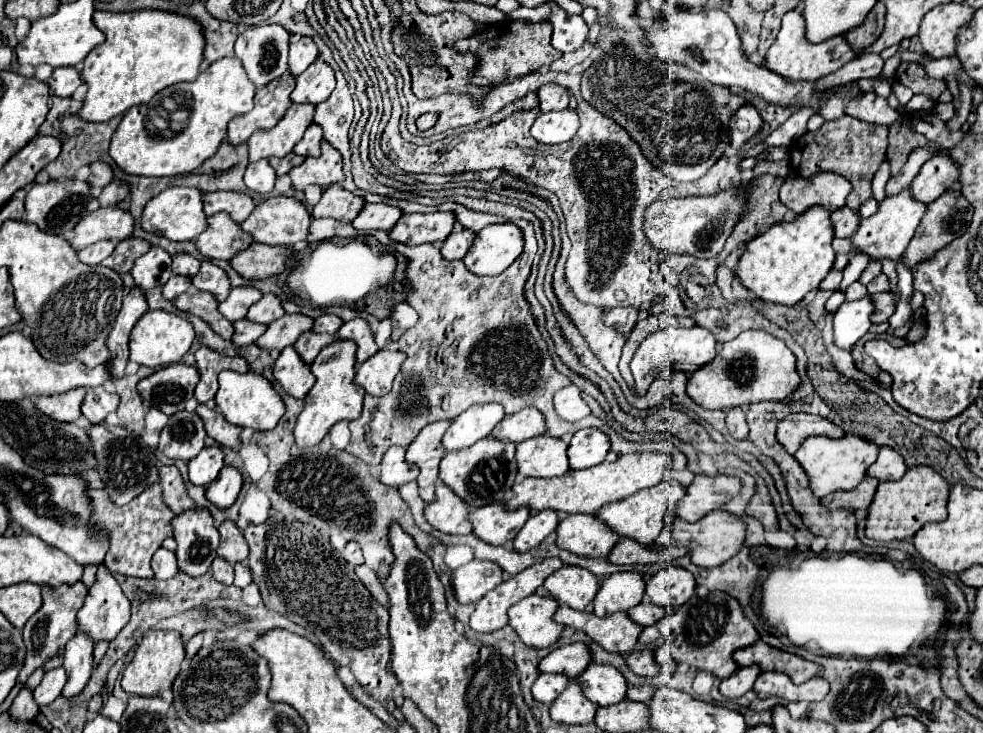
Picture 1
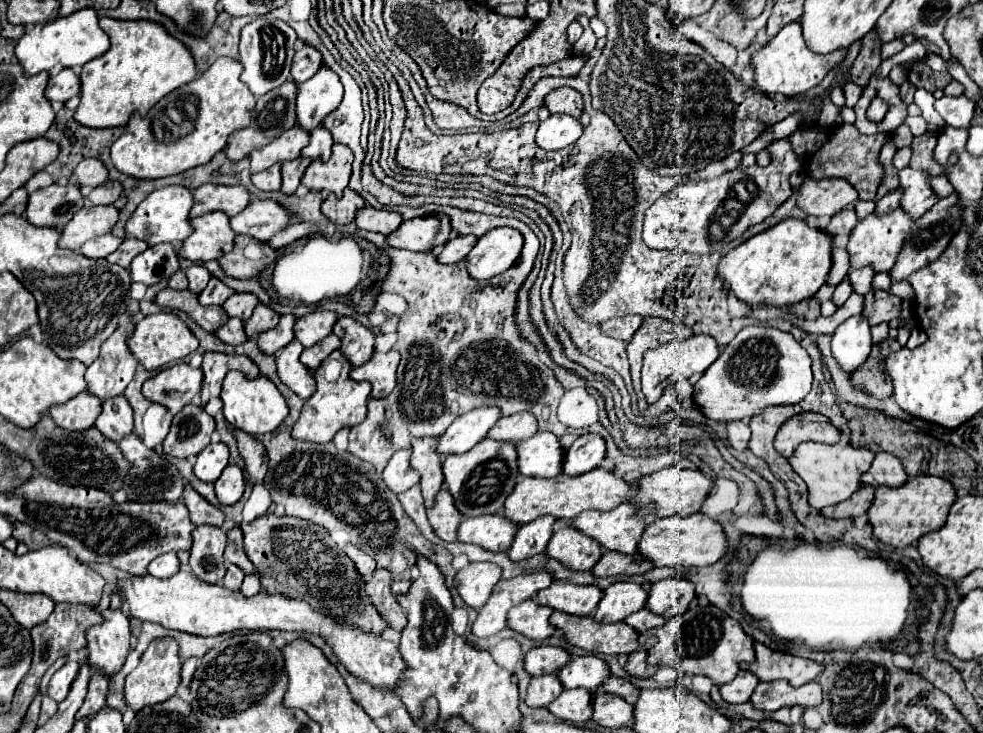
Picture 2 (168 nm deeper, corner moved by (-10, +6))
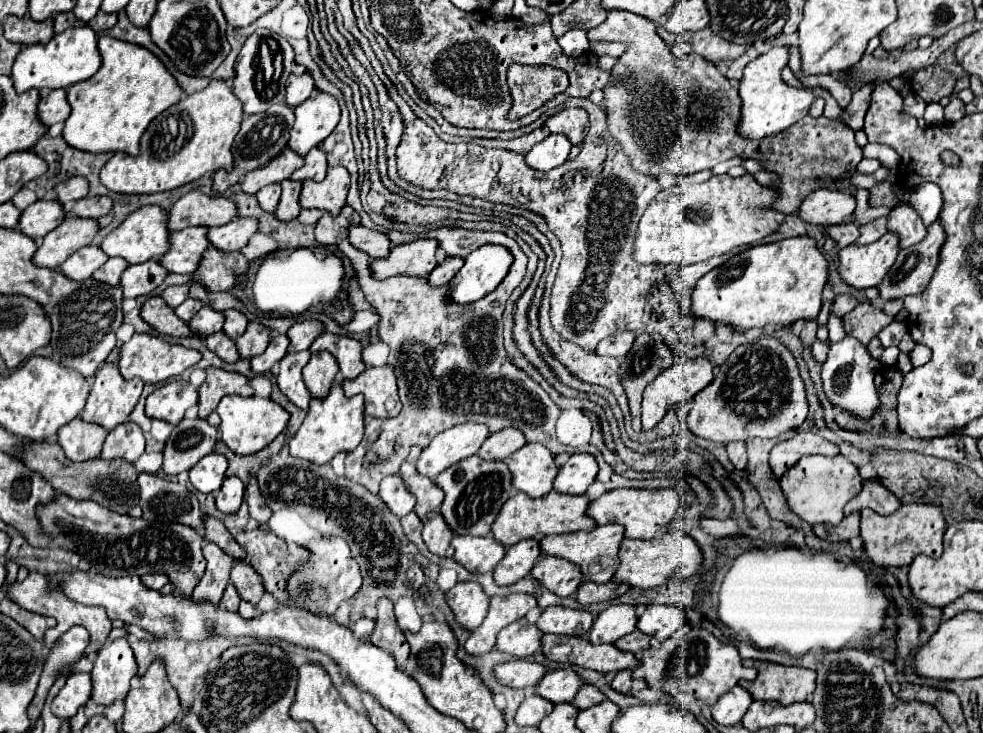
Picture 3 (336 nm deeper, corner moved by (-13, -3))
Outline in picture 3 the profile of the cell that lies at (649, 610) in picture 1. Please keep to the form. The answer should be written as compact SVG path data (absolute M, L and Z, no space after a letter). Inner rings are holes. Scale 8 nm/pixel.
M634 630L634 632L622 636L622 638L616 642L616 646L618 646L620 650L628 650L628 652L640 652L640 650L648 648L650 644L652 644L652 636L642 634L640 630Z

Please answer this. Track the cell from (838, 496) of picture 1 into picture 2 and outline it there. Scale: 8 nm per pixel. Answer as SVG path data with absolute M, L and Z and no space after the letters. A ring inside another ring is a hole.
M861 487L847 501L833 505L833 507L825 507L821 513L829 519L855 519L869 509L869 505L873 501L873 491L875 491L873 487Z

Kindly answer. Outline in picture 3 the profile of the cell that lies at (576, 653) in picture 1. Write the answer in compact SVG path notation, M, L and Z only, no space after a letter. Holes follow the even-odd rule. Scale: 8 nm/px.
M520 658L520 660L506 662L506 664L498 664L494 672L502 684L512 686L512 688L526 688L526 686L536 686L540 678L544 678L546 670L548 668L538 662Z

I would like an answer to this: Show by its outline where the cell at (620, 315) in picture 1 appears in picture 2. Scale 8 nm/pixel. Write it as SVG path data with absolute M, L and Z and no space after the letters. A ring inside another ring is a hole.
M625 315L625 317L617 317L607 321L605 325L601 325L601 331L605 331L607 337L619 337L621 341L629 343L633 333L639 329L641 325L641 317L639 315Z

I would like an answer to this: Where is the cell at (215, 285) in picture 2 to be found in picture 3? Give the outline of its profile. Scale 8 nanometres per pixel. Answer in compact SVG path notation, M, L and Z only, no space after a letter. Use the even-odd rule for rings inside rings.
M204 306L192 320L190 320L190 328L194 332L200 334L200 338L206 338L208 334L214 334L218 330L222 330L224 324L224 312L214 310L210 306Z

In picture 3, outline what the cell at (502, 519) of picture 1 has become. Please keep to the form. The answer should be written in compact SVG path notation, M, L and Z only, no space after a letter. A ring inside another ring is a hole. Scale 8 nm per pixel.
M454 536L454 558L470 572L492 572L504 558L506 546L492 536Z

